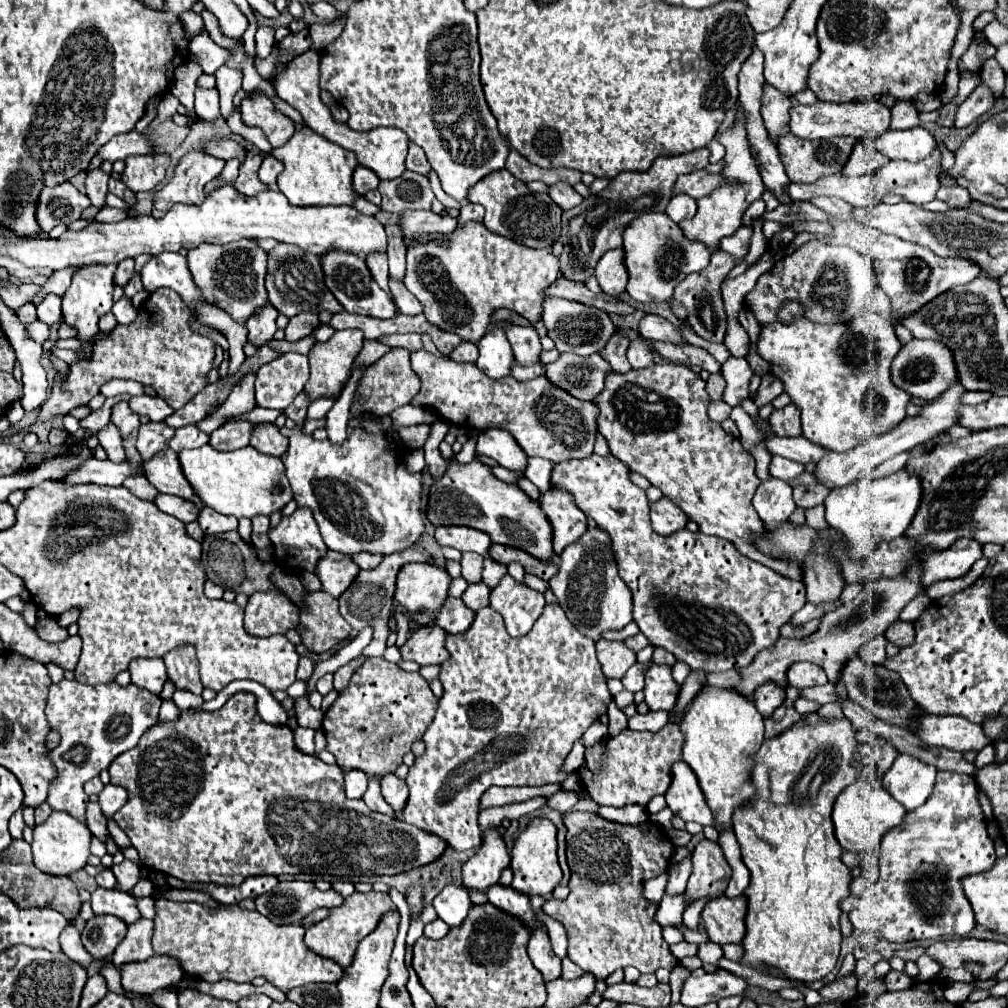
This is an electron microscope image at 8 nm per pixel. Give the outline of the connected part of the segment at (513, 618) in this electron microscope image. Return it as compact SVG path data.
M504 574L498 586L490 590L490 608L502 614L510 636L528 634L544 604L546 600L538 590L514 580L510 574Z

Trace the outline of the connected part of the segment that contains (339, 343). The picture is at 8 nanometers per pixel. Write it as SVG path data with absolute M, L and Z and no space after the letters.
M340 330L334 332L334 336L328 342L316 342L308 354L310 358L310 380L308 386L304 386L304 394L308 394L308 400L314 402L318 398L338 398L344 390L352 364L356 356L360 354L364 344L364 336L360 330Z

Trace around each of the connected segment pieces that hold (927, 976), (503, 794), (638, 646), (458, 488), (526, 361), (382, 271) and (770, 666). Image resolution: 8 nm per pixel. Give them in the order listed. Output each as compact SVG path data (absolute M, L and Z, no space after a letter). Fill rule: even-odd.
M926 954L916 960L916 966L918 966L918 976L914 978L914 982L930 982L940 972L940 964L934 962L932 958L928 958Z
M544 784L544 786L522 786L522 788L498 788L492 786L488 788L482 798L480 798L480 810L490 808L490 806L504 806L504 804L514 804L514 802L524 802L534 796L552 796L558 790L562 790L560 784Z
M636 634L636 636L630 636L630 638L626 638L626 640L624 640L624 644L626 644L630 650L634 650L634 652L640 652L642 648L646 648L646 646L648 646L648 638L646 638L644 634Z
M456 458L446 460L446 472L430 486L428 512L426 516L436 528L448 524L470 526L486 532L496 544L528 550L528 554L540 560L550 560L554 556L552 526L548 526L544 514L540 514L540 504L530 500L516 484L498 480L490 466L476 458L468 464L460 464Z
M516 328L508 338L520 364L530 366L539 363L542 346L538 334L532 328Z
M372 252L366 256L366 266L372 272L372 278L384 292L390 292L388 286L388 256L386 252Z
M916 568L908 570L908 574L902 574L900 578L882 578L882 580L874 580L868 582L870 586L864 586L864 590L848 604L848 606L840 606L834 612L828 612L822 622L820 628L802 640L784 640L780 638L776 642L776 646L772 646L772 650L762 650L754 662L750 666L746 666L742 670L744 682L736 686L736 690L740 690L742 694L748 694L752 698L752 692L756 686L760 686L762 682L774 680L776 684L786 686L786 670L800 660L812 660L814 664L822 666L826 676L830 680L838 678L840 668L844 666L844 662L854 656L864 642L868 642L870 638L884 634L886 628L898 620L900 610L920 592L920 572Z

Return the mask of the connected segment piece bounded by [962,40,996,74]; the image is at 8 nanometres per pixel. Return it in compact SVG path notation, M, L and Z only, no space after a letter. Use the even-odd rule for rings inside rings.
M972 40L970 48L968 48L966 54L962 56L962 62L964 62L964 66L966 66L970 72L980 74L984 60L990 58L990 56L994 56L994 54L996 54L996 48L994 48L990 42L976 42L976 40Z

